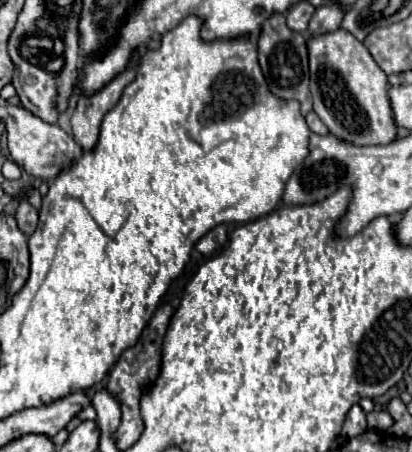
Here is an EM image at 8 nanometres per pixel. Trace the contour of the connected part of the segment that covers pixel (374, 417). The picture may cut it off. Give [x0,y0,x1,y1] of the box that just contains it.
[368,412,394,432]

